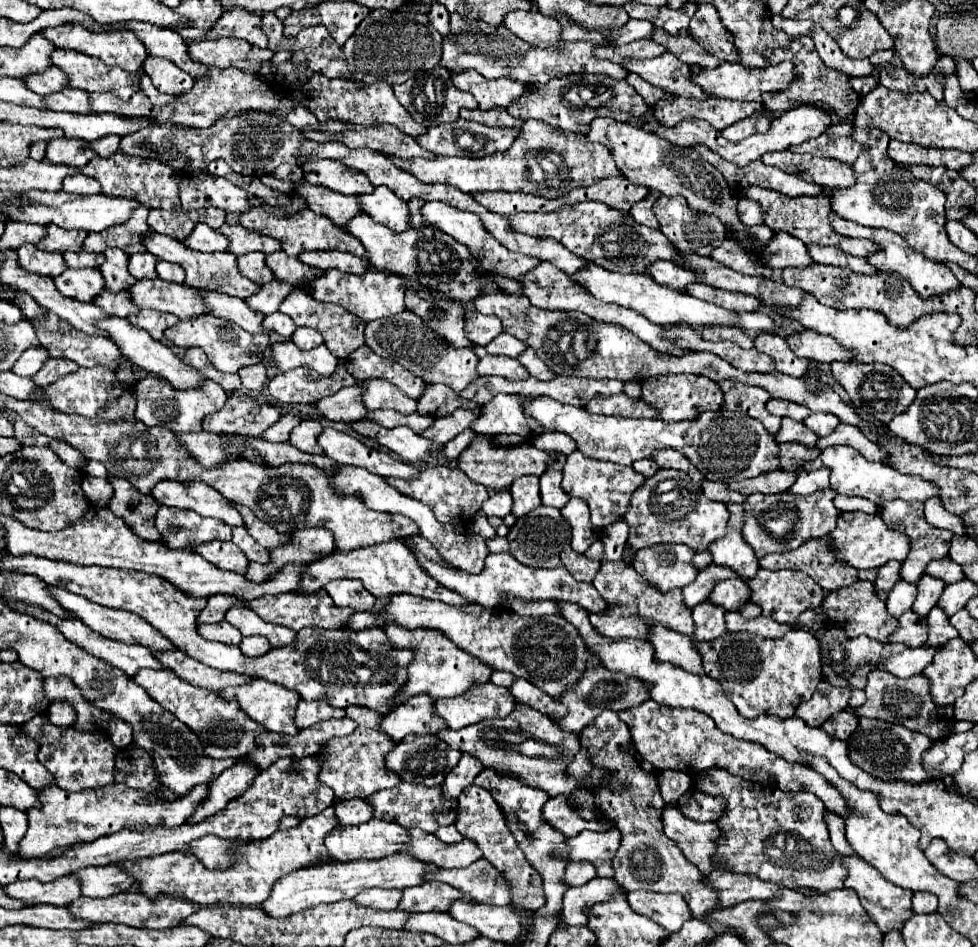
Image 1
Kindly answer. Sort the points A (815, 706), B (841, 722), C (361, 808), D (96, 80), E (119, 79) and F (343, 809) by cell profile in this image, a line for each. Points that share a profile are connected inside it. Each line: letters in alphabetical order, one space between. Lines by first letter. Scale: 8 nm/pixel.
A
B
C F
D E

